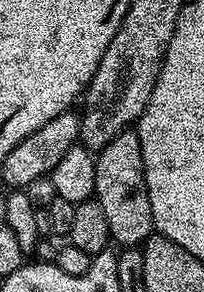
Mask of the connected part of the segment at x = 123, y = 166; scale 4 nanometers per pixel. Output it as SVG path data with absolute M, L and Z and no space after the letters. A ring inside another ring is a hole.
M128 127L119 132L105 148L98 150L95 158L97 167L97 183L95 197L101 211L105 211L105 220L109 223L112 242L119 247L139 247L148 237L152 236L155 224L153 223L153 207L149 207L149 191L145 187L145 171L141 159L141 139L134 128Z

